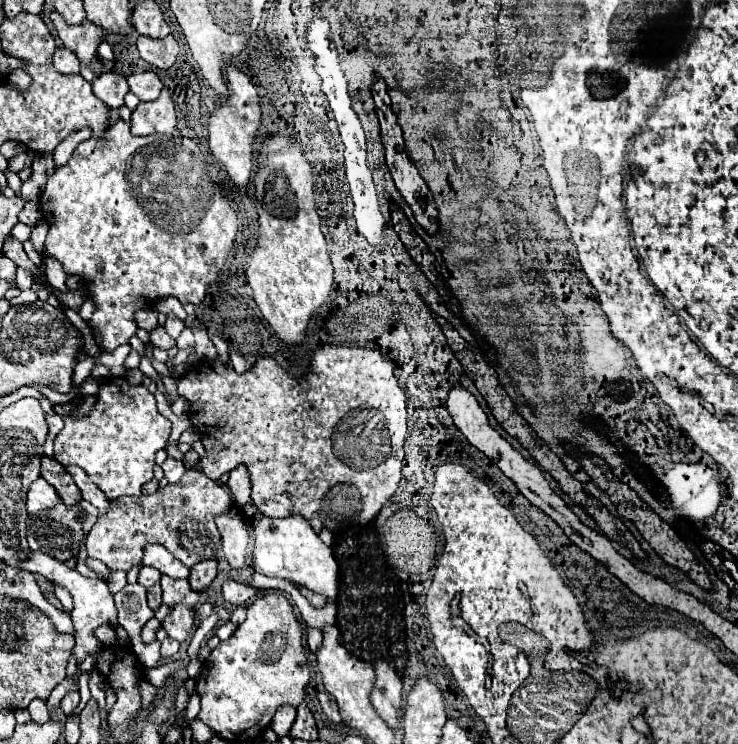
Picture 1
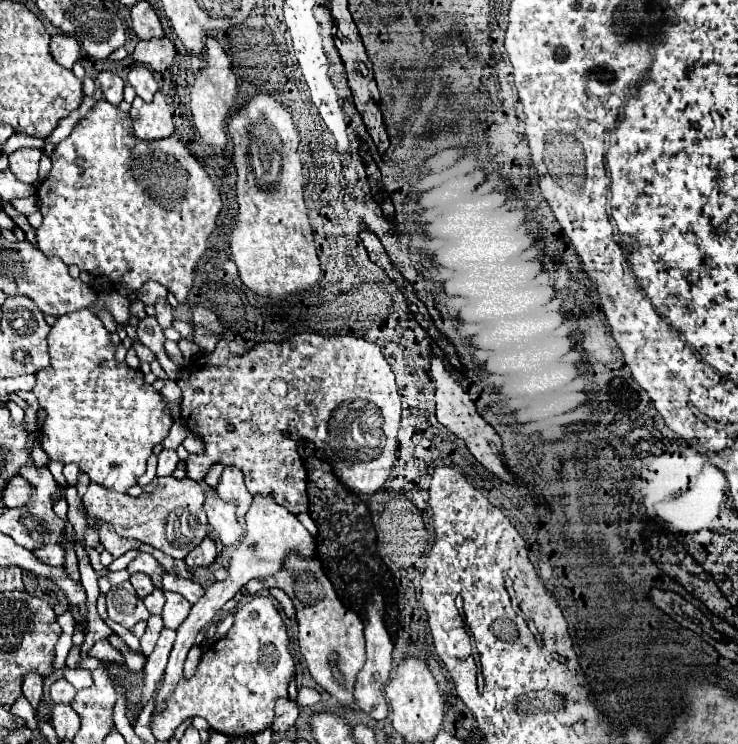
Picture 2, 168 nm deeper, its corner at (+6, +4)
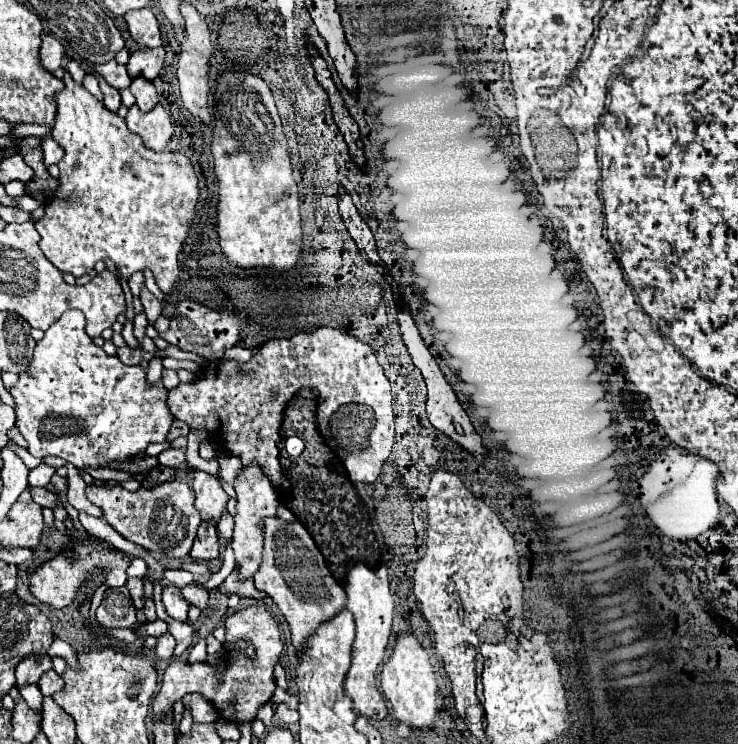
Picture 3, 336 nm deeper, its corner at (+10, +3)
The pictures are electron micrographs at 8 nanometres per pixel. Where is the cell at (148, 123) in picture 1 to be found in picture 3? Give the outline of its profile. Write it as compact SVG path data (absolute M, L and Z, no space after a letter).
M136 104L130 106L126 124L134 134L142 138L144 146L148 146L154 152L164 150L174 134L172 122L160 104L154 106L150 112L142 112Z

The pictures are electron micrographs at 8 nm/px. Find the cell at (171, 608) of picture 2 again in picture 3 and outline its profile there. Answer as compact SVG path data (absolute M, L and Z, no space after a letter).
M174 586L164 588L162 602L164 602L164 608L166 608L170 618L180 620L180 622L188 620L188 604L184 602L184 598L180 594L180 588L174 588Z

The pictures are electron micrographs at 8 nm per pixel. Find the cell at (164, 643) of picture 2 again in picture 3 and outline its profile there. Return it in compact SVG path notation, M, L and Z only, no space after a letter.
M164 632L164 634L158 638L158 644L156 644L156 648L154 648L154 656L156 656L156 658L170 658L174 646L176 646L176 642L174 642L172 634L170 634L170 632Z

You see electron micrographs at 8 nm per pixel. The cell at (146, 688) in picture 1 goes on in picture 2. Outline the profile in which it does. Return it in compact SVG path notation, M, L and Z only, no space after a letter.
M103 639L95 643L88 655L102 661L106 660L109 663L117 663L120 666L125 665L122 654L117 649L112 647L112 645L108 643L107 639Z

